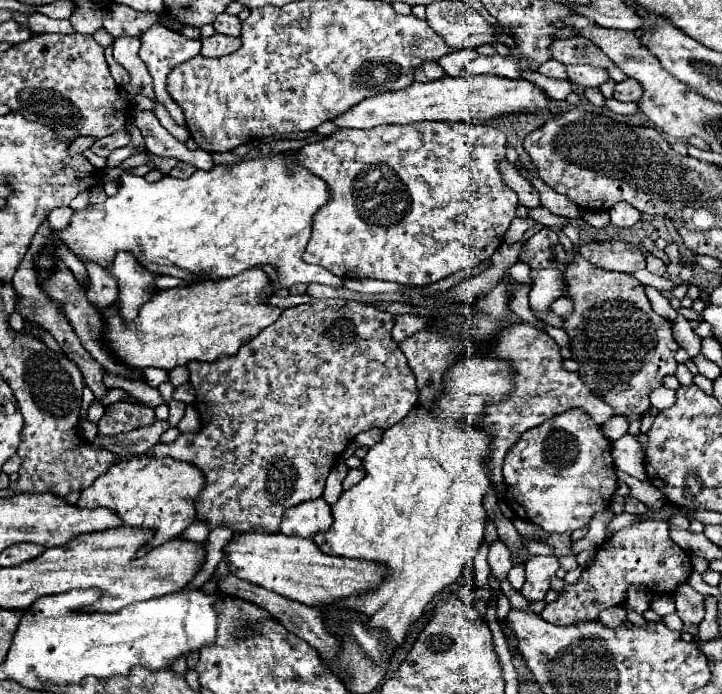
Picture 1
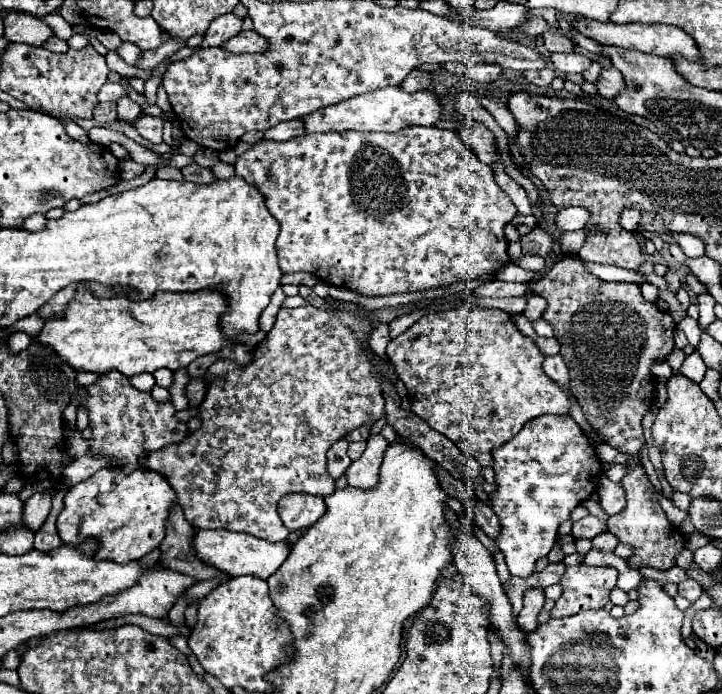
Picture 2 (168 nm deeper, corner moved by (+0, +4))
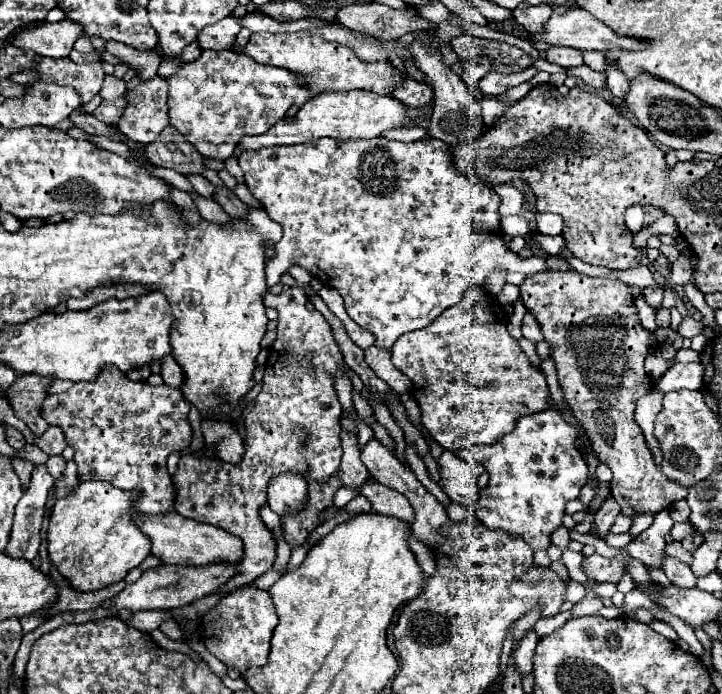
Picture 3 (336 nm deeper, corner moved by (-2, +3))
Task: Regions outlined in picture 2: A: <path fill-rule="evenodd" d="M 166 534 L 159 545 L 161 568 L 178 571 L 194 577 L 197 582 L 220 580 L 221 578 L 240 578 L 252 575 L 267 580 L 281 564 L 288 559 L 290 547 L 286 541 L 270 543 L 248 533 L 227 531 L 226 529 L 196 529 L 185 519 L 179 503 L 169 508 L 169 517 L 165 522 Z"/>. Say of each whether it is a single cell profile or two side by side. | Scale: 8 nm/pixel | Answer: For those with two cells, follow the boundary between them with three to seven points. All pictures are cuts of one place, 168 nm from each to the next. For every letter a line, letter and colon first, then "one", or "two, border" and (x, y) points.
A: two, border (194, 528), (190, 545), (194, 555), (199, 560), (217, 568), (227, 576)

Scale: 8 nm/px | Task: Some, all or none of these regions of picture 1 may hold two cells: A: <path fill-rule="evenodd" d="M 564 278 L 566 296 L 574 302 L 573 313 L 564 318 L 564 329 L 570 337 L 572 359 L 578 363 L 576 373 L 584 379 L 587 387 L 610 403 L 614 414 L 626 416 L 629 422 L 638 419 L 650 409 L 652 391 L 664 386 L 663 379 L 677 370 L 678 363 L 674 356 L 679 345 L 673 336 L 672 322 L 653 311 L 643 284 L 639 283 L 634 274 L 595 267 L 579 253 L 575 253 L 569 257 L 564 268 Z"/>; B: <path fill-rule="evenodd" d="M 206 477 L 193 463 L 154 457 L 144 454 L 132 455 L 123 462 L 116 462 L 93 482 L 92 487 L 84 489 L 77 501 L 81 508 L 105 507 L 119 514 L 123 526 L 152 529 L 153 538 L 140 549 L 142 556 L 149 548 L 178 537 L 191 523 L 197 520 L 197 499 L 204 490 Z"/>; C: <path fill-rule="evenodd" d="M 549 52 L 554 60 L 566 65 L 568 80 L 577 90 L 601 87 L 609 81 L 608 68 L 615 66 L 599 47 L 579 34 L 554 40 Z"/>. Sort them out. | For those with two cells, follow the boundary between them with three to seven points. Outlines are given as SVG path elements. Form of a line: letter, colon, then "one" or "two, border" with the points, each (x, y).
A: one
B: one
C: two, border (566, 66), (588, 63), (607, 70)

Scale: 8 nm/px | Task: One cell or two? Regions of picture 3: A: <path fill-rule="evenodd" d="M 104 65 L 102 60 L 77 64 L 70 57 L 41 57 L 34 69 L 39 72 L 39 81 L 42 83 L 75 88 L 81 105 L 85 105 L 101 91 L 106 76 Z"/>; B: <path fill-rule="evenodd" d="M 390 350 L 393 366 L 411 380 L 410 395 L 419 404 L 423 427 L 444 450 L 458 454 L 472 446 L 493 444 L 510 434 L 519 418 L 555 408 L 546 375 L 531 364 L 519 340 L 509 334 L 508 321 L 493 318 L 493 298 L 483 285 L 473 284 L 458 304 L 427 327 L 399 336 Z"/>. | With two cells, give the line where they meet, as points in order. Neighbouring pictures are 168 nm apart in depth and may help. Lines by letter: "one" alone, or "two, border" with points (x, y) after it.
A: one
B: one

